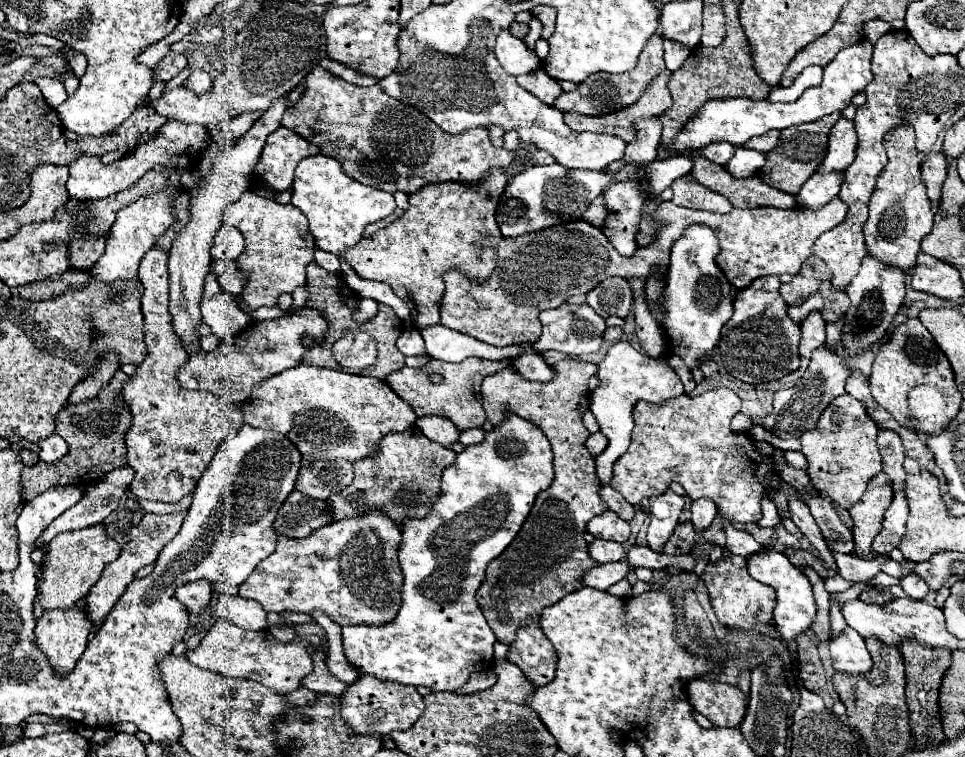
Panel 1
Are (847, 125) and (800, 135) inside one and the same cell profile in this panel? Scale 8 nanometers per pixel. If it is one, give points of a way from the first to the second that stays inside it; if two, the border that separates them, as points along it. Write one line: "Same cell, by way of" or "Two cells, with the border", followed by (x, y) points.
Two cells, with the border (816, 173), (816, 169), (819, 167), (819, 164), (821, 164), (821, 162), (825, 159), (827, 153), (829, 132), (831, 131), (831, 128), (842, 117)

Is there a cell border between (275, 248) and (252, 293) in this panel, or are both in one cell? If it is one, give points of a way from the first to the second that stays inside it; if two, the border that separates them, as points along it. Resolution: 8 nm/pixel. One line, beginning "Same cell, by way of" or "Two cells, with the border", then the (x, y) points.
Same cell, by way of (268, 262)

